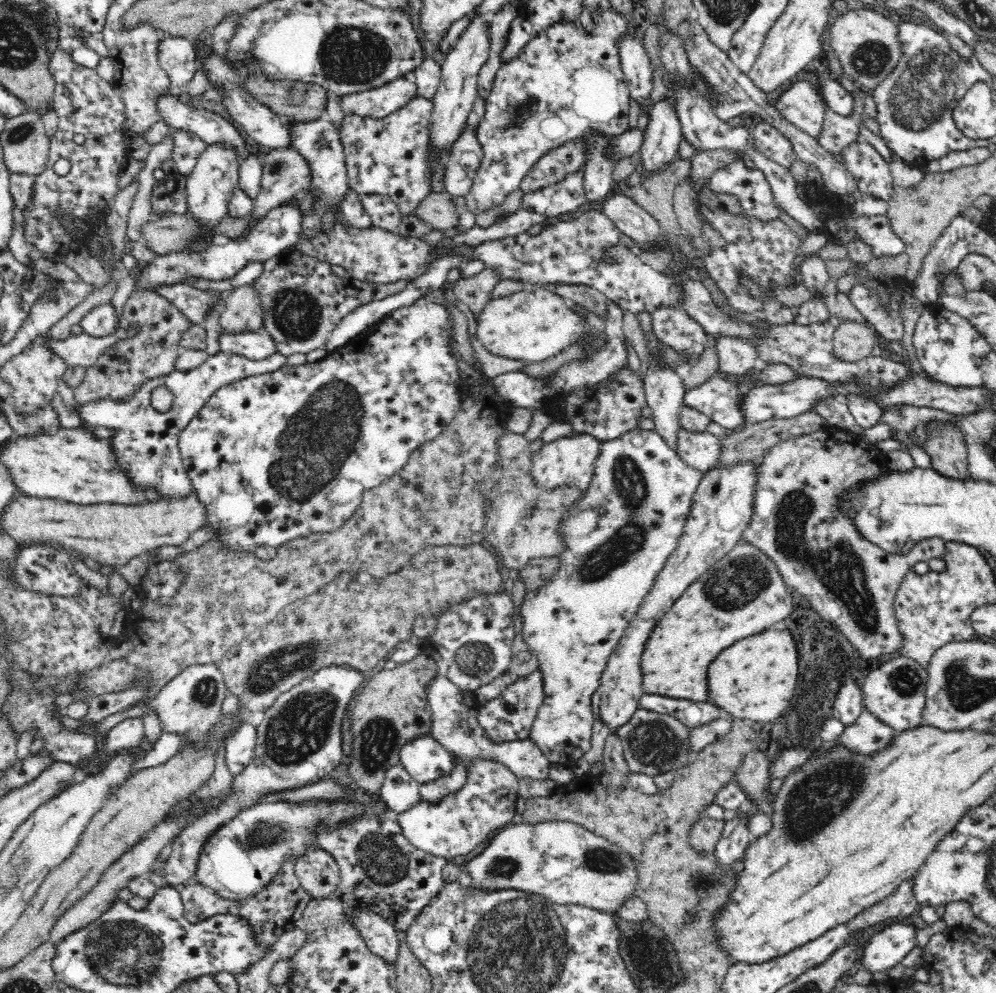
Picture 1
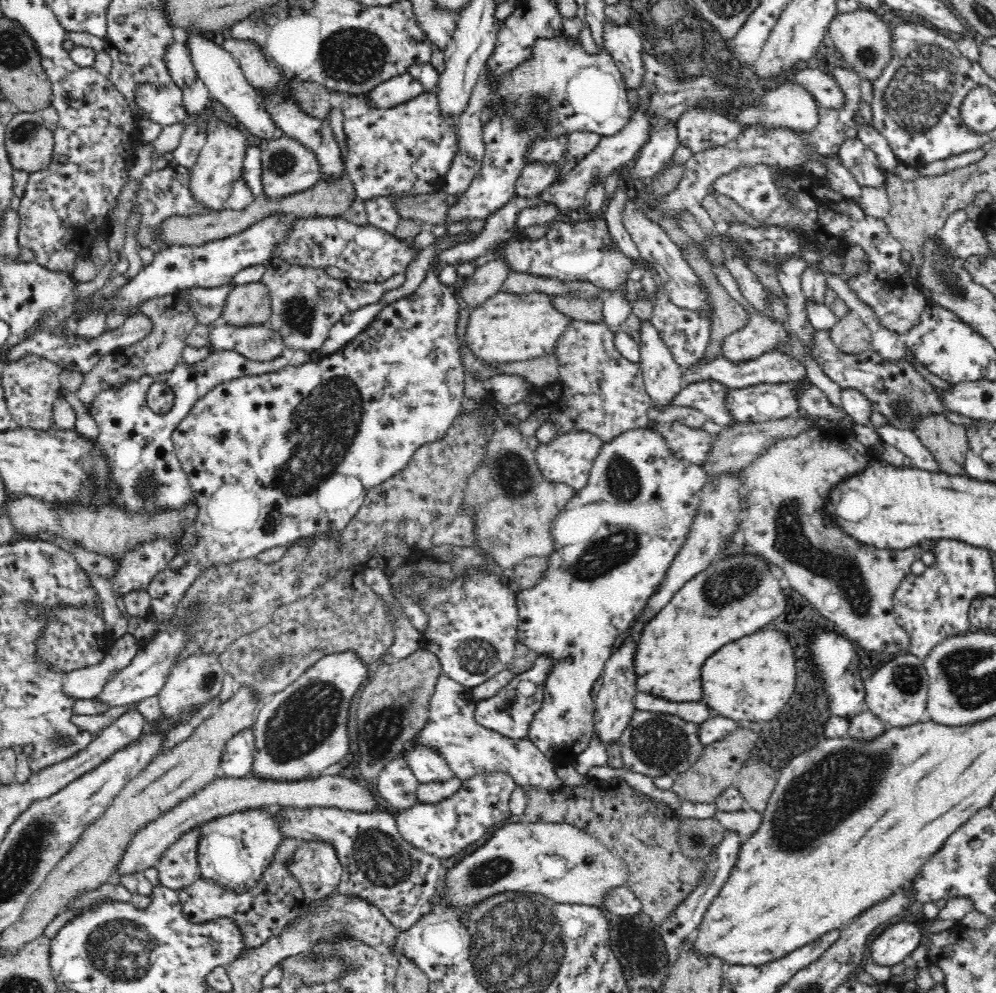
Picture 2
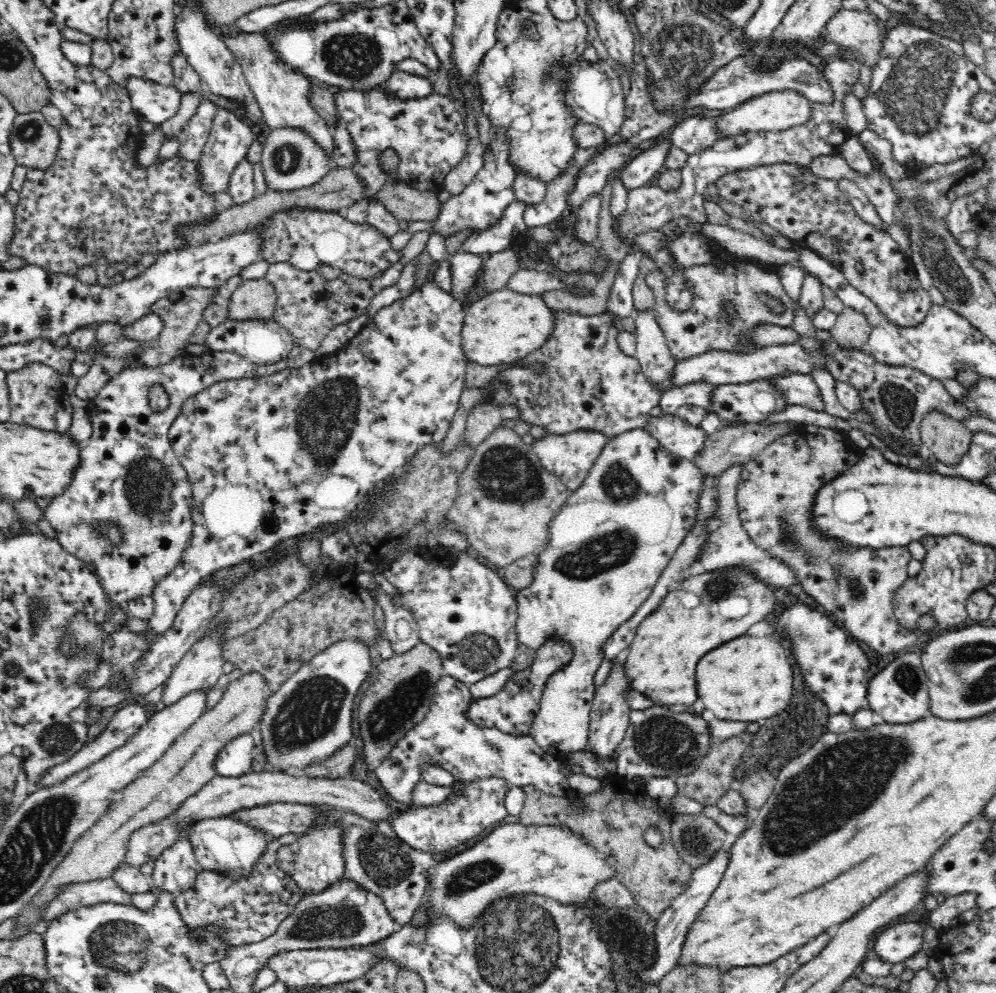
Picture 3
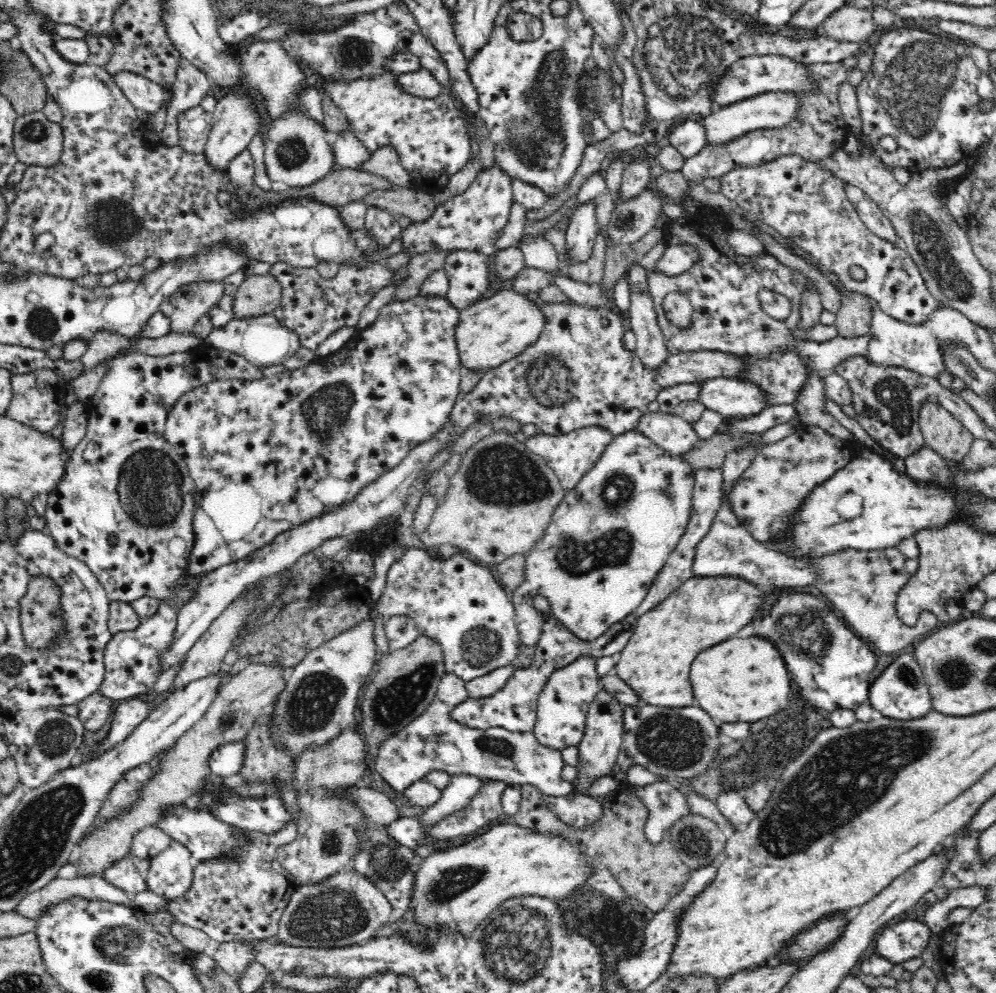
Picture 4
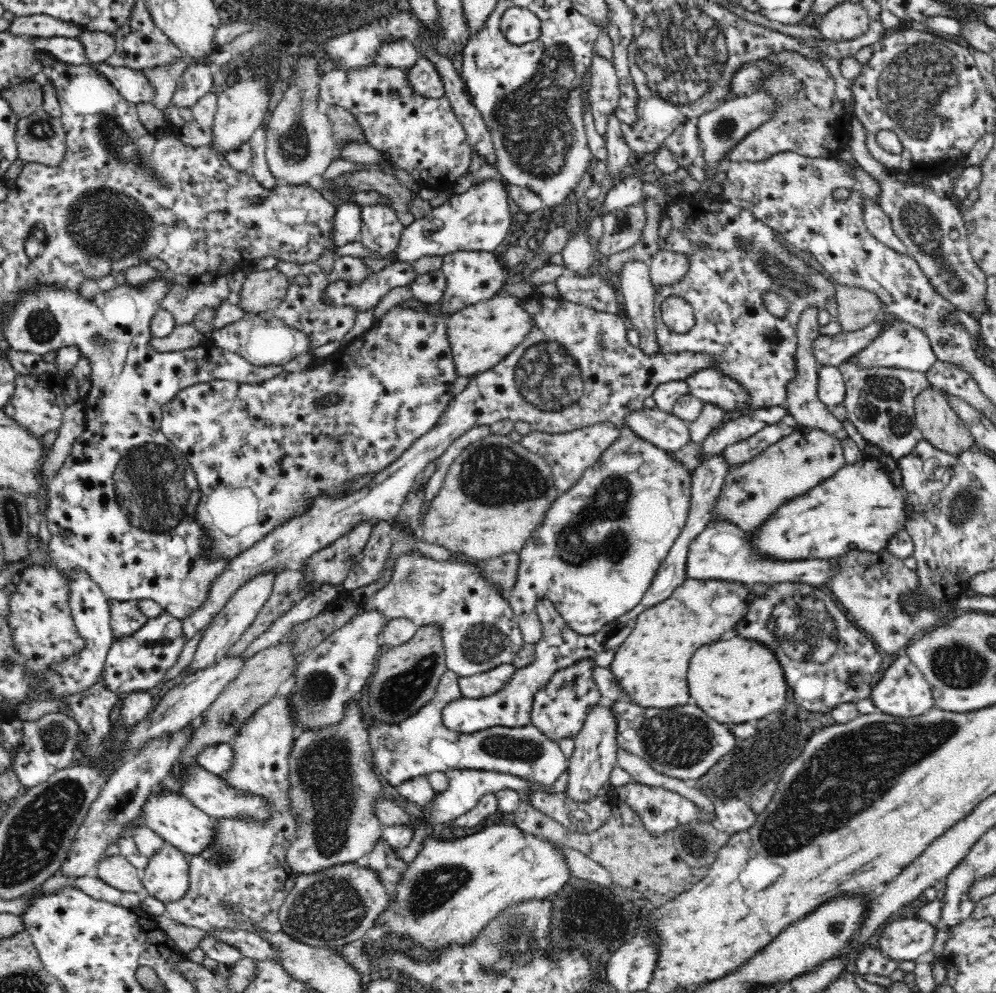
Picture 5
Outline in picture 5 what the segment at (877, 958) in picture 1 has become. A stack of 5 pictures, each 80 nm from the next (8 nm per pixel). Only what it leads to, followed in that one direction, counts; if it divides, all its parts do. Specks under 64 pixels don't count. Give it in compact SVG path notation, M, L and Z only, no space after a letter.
M920 918L892 920L878 938L878 948L892 960L920 960L930 955L937 929Z

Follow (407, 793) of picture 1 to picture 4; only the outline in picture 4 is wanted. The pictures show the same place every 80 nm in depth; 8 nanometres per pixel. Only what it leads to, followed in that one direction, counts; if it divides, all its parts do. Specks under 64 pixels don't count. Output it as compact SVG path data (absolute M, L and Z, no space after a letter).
M447 672L441 678L436 694L428 708L418 718L410 722L403 731L381 744L373 764L374 772L380 774L390 788L403 796L406 794L405 790L413 782L424 779L426 774L432 770L442 770L451 775L466 774L482 780L500 780L509 786L534 785L543 796L560 798L573 793L573 784L564 780L562 776L562 768L565 763L560 751L540 744L533 731L515 733L500 727L490 727L486 730L470 728L451 717L451 710L469 698L466 683L458 676Z

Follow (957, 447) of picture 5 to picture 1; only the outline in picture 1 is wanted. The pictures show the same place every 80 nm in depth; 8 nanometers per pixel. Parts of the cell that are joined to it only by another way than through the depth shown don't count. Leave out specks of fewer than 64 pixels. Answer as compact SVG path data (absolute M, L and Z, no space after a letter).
M938 423L933 428L931 434L922 438L926 454L930 456L931 468L942 476L953 478L956 480L970 479L969 465L967 461L967 449L964 442L964 435L960 433L958 427L954 425L944 425Z

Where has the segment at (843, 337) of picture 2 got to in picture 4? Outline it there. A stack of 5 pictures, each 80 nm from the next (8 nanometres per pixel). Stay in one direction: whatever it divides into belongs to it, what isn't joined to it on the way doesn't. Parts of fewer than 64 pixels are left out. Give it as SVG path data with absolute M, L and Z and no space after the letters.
M850 291L835 315L837 334L844 338L868 336L871 330L872 300L864 294Z

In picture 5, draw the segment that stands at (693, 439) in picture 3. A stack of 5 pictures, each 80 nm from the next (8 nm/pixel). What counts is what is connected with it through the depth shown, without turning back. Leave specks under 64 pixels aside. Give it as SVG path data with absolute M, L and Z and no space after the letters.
M643 408L637 410L625 422L640 438L647 440L666 451L668 454L682 450L691 440L689 425L686 420L676 416L673 412Z

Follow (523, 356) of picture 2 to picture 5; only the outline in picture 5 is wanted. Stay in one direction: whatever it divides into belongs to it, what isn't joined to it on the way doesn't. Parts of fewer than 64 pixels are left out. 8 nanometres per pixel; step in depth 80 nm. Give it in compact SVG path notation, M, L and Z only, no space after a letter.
M505 293L466 306L450 317L448 338L459 376L474 377L498 366L534 330L534 317L526 313L521 298Z

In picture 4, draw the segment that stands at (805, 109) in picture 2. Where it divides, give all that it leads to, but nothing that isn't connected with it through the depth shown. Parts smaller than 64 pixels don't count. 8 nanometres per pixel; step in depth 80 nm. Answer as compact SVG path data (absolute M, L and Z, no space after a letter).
M765 92L725 107L713 109L708 117L701 119L701 122L706 127L707 142L709 144L726 144L726 142L733 141L735 138L755 130L786 127L794 122L794 118L800 116L800 111L801 106L796 93Z

